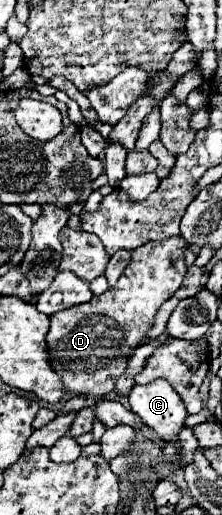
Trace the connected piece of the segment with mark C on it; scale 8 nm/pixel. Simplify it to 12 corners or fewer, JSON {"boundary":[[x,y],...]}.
{"boundary":[[167,380],[133,386],[131,410],[179,446],[187,410]]}

